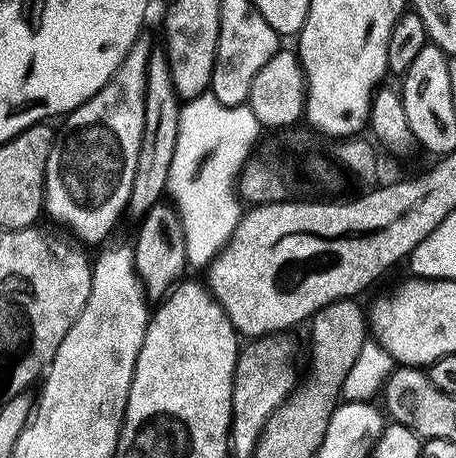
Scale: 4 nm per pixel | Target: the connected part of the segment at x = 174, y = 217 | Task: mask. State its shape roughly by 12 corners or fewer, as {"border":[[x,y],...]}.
{"border":[[171,202],[139,222],[136,272],[163,301],[189,270],[186,229]]}

